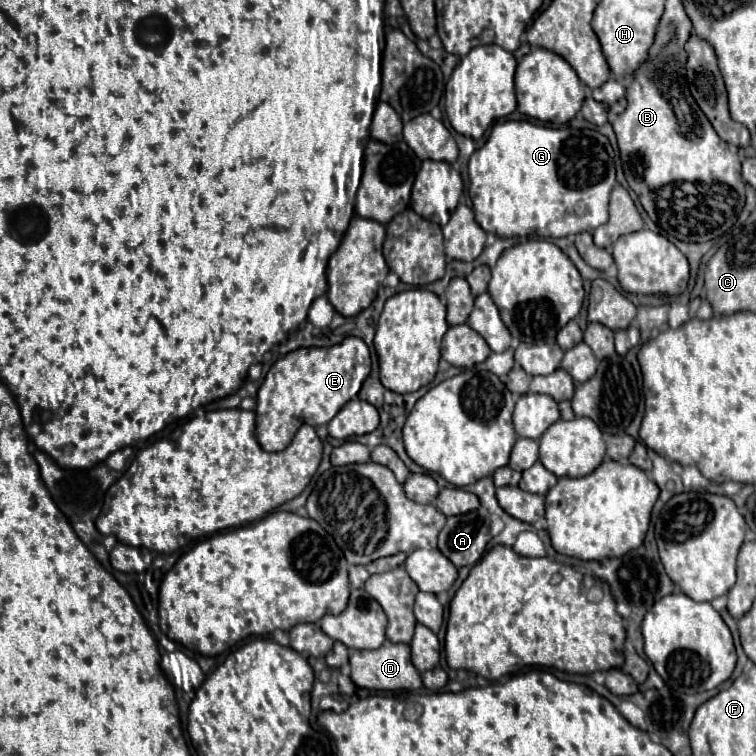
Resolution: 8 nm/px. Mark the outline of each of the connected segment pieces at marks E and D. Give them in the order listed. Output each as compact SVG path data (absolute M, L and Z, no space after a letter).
M345 337L333 347L295 349L273 363L257 393L257 441L265 451L283 451L303 425L327 425L351 401L371 369L369 347L359 337Z
M383 643L373 651L351 651L351 679L357 687L379 689L379 691L397 691L397 689L419 689L421 675L411 663L411 647L407 643Z

